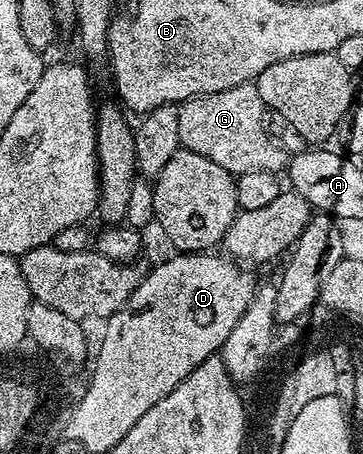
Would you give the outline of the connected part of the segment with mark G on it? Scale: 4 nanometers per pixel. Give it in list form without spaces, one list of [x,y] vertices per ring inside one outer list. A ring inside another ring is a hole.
[[[254,83],[236,85],[232,89],[224,89],[224,93],[198,95],[178,107],[182,147],[192,153],[200,153],[200,157],[208,157],[208,161],[216,161],[220,169],[228,169],[235,177],[257,171],[281,172],[281,167],[283,170],[287,166],[288,155],[274,144],[273,137],[266,132],[266,115],[268,116],[267,108]]]

